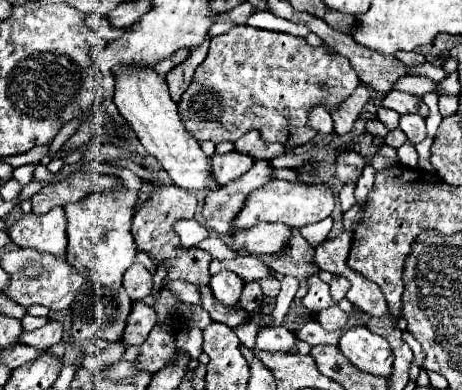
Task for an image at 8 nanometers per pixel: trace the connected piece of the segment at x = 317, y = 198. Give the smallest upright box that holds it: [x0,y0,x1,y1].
[235,179,335,229]

